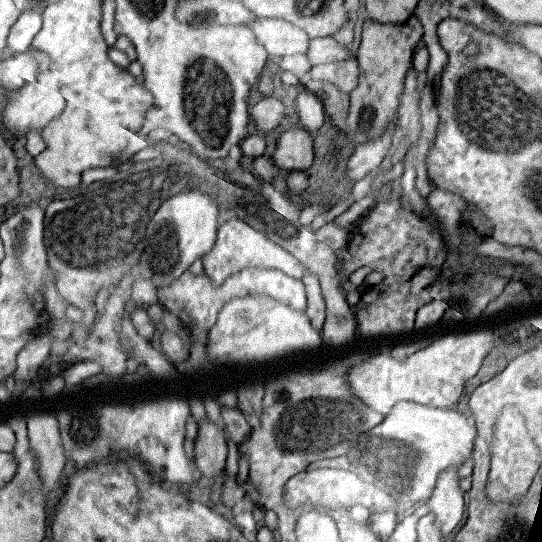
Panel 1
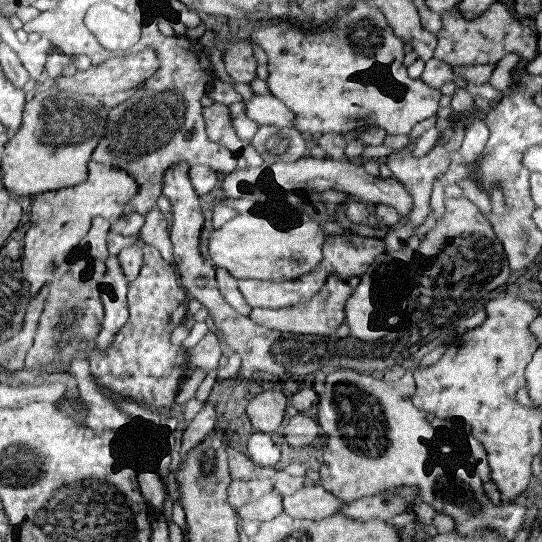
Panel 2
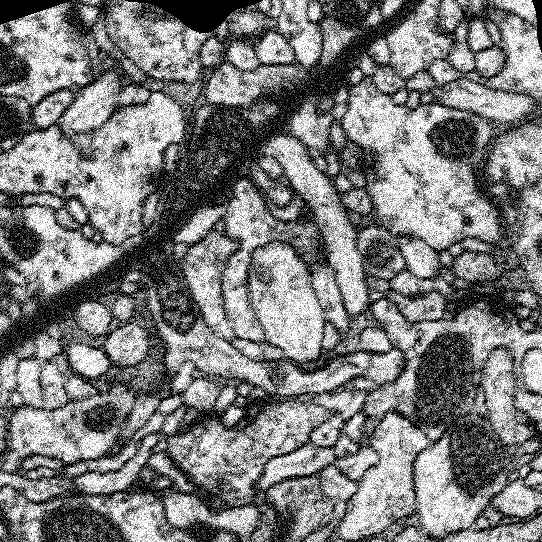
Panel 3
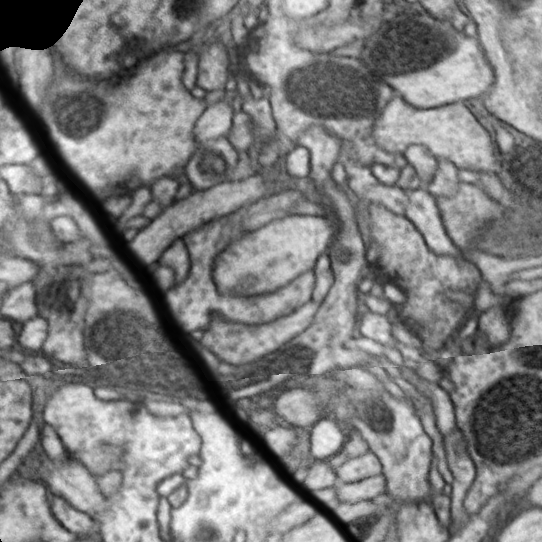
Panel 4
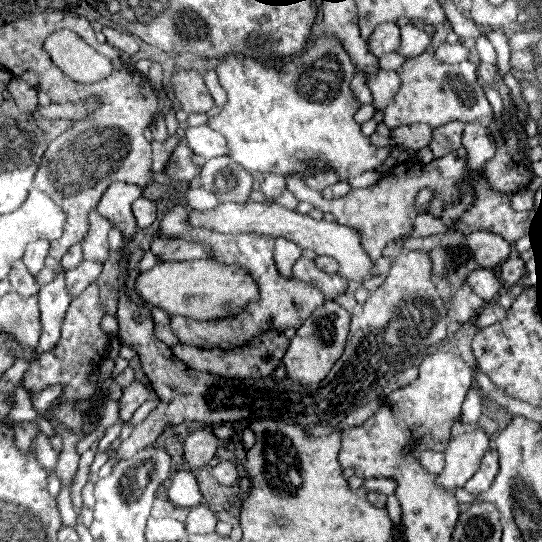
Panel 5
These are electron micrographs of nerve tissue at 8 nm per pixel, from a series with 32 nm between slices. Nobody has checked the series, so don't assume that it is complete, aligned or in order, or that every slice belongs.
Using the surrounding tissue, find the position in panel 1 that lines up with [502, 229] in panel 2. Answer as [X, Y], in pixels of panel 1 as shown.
[37, 255]

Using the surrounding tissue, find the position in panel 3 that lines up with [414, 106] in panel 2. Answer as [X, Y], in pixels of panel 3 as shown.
[364, 107]

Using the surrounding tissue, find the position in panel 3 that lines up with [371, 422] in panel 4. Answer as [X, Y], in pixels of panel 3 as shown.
[99, 407]

